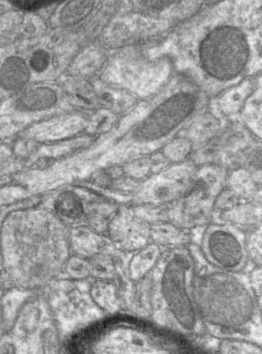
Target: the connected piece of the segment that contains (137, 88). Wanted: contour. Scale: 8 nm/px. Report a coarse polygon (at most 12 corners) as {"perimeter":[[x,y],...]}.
{"perimeter":[[132,44],[111,52],[98,76],[142,100],[173,74]]}

